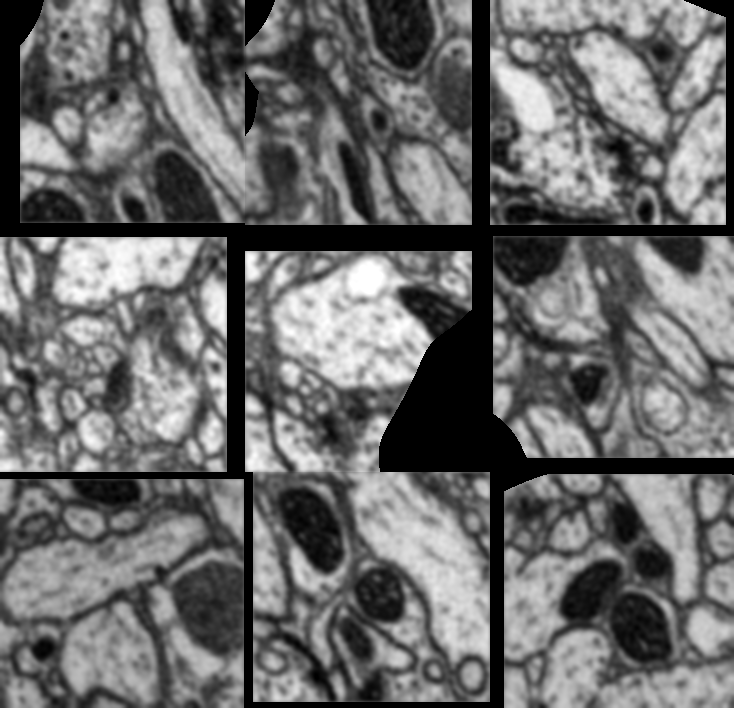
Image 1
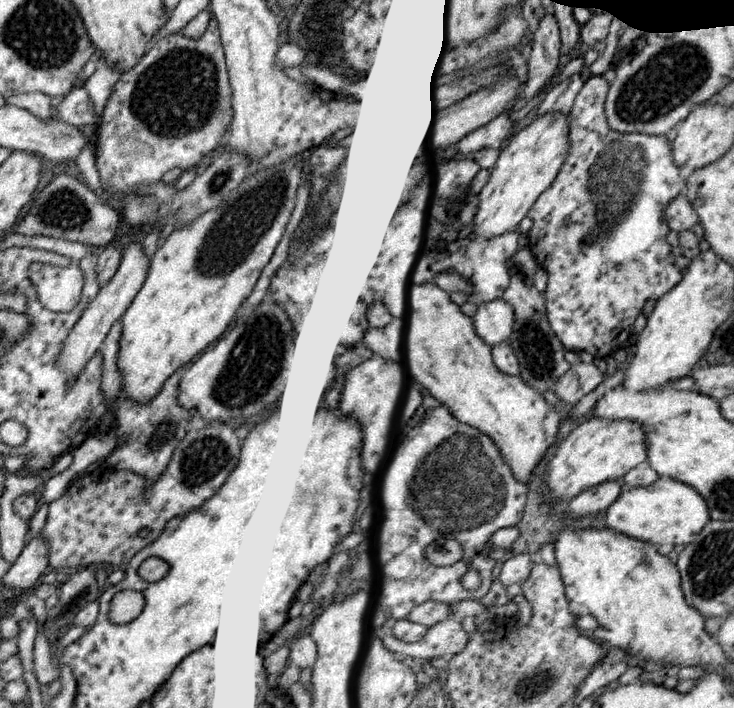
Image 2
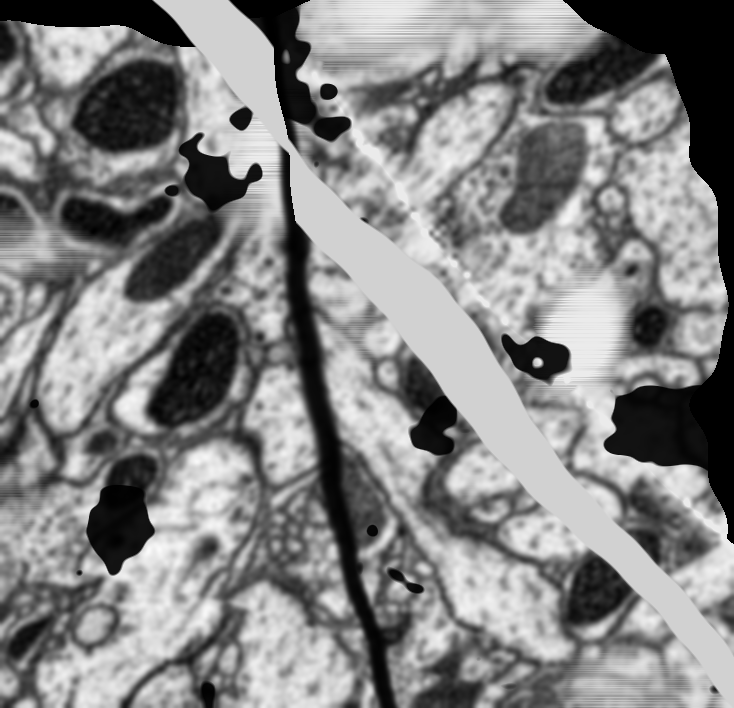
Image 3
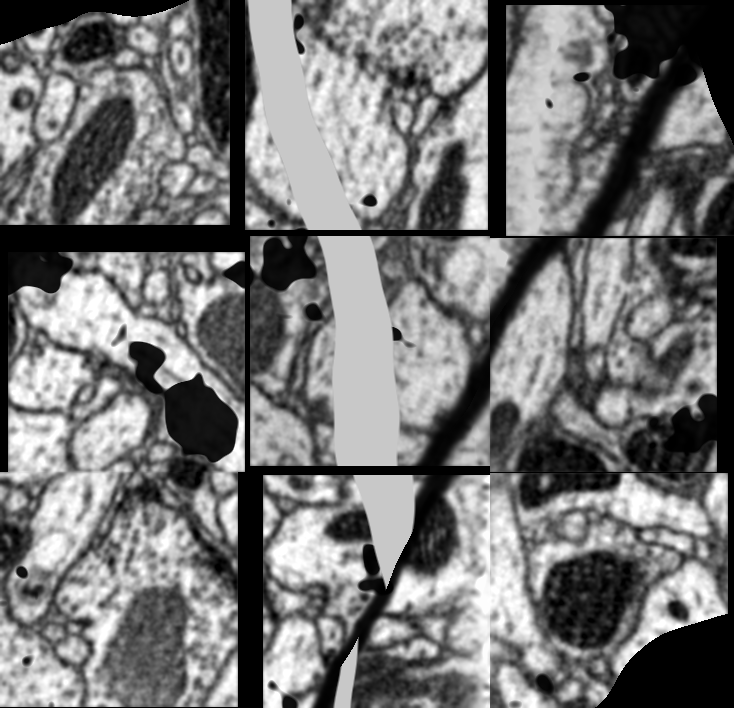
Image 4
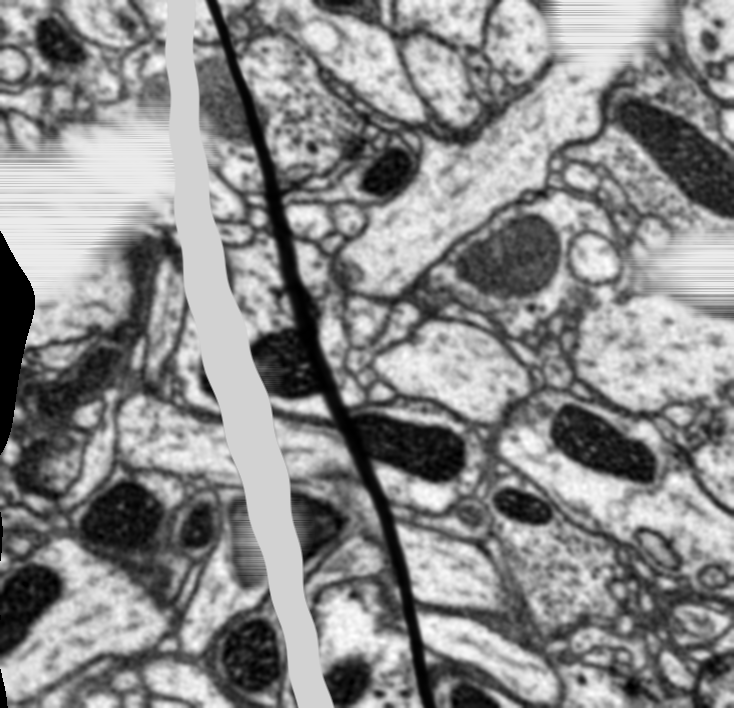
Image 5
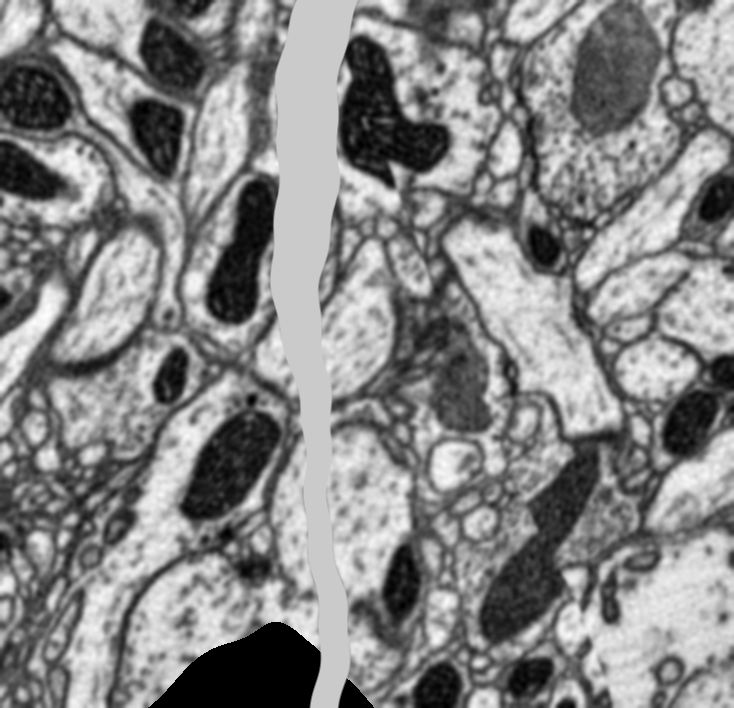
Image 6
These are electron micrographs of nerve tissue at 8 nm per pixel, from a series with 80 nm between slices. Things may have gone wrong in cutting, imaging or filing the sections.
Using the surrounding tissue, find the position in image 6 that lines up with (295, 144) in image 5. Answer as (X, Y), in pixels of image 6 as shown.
(572, 155)

